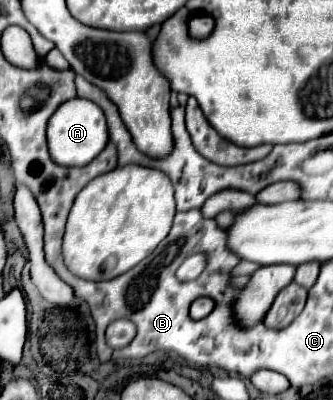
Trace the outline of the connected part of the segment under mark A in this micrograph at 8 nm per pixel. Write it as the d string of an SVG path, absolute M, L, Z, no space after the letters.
M75 97L67 103L59 105L59 109L51 115L47 125L47 143L51 159L61 167L85 167L89 165L107 145L109 133L103 117L103 109L93 101Z

